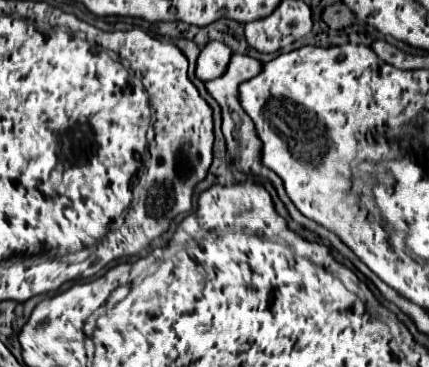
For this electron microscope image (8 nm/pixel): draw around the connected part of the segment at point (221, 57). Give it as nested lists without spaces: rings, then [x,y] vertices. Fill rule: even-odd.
[[[218,41],[208,43],[200,57],[198,57],[198,67],[196,67],[196,77],[202,81],[212,81],[218,79],[220,75],[224,75],[224,69],[228,67],[232,51]]]

